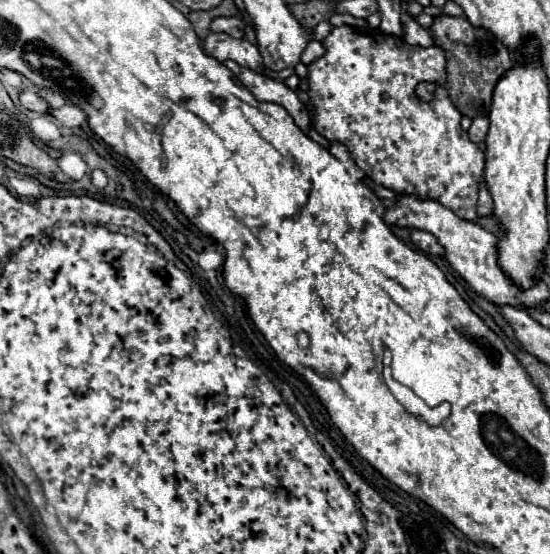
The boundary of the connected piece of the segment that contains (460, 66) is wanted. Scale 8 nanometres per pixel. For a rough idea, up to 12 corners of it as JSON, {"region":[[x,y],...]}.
{"region":[[434,17],[446,89],[470,119],[488,115],[508,47],[466,17]]}

